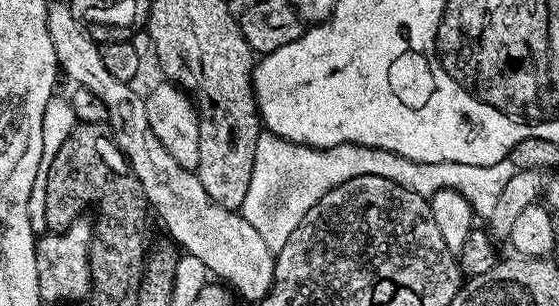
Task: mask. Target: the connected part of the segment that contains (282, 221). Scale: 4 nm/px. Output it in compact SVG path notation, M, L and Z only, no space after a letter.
M263 132L257 140L253 176L249 178L249 192L245 192L241 213L261 232L261 240L269 244L271 251L278 252L285 248L285 240L289 240L293 228L301 224L305 212L309 212L321 196L357 176L385 176L385 180L393 180L393 184L401 184L401 188L409 188L409 192L417 192L417 196L428 200L443 189L451 189L469 202L476 219L489 220L493 212L497 212L503 189L513 180L515 171L510 157L502 158L497 164L425 164L388 150L354 144L317 150Z

